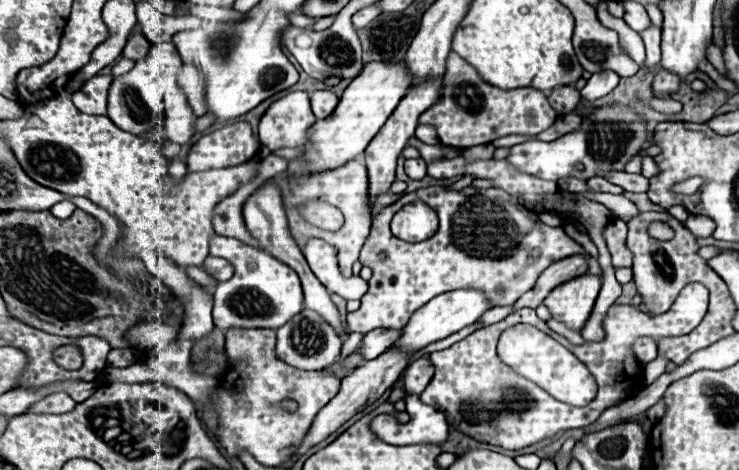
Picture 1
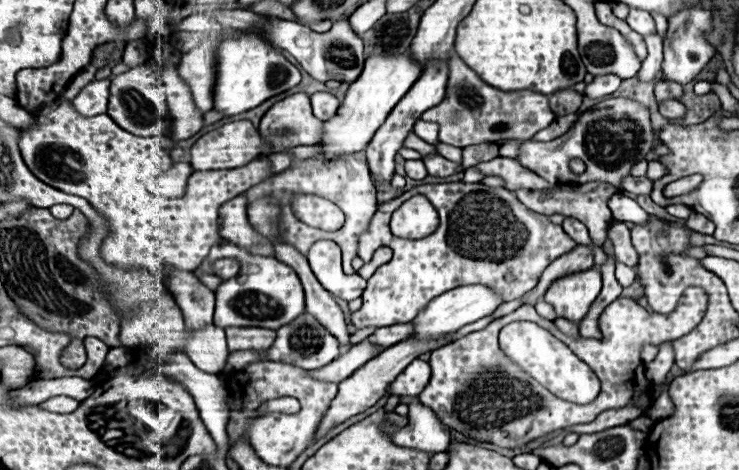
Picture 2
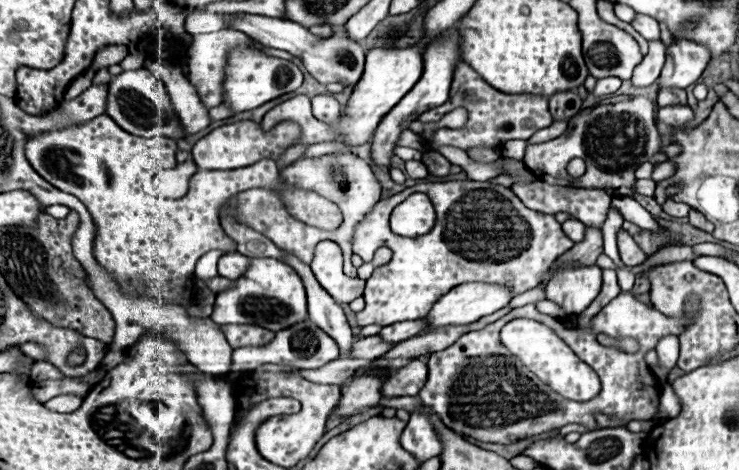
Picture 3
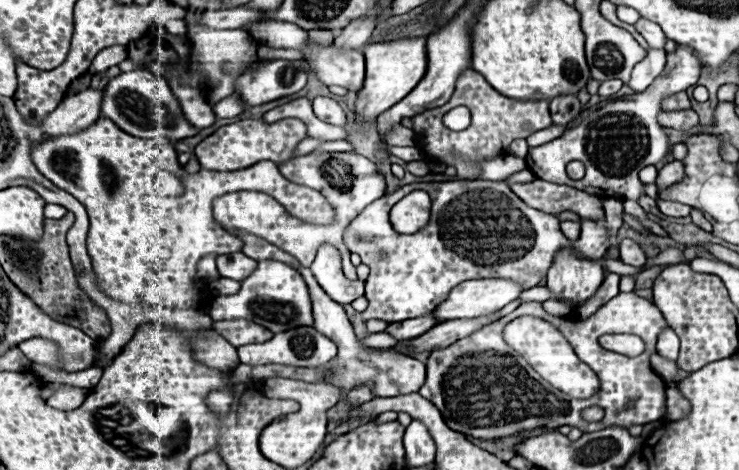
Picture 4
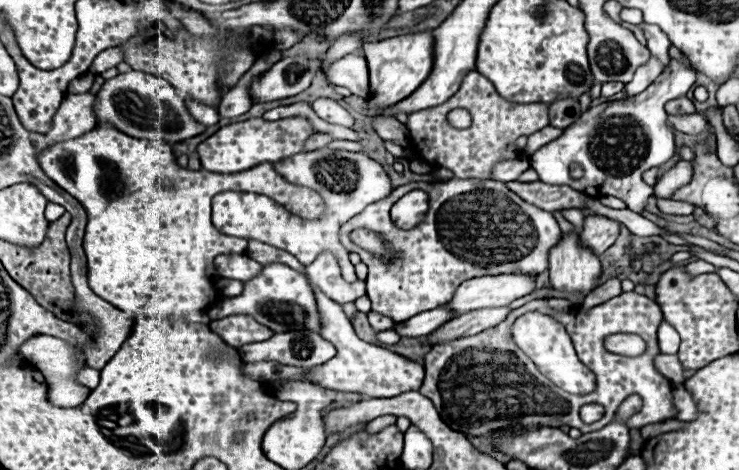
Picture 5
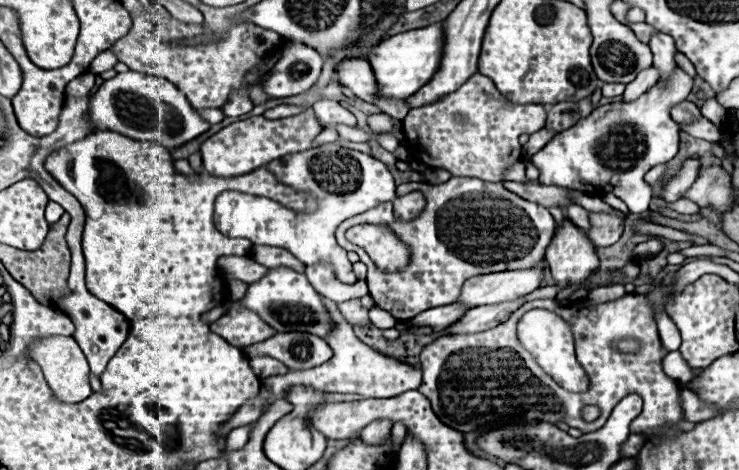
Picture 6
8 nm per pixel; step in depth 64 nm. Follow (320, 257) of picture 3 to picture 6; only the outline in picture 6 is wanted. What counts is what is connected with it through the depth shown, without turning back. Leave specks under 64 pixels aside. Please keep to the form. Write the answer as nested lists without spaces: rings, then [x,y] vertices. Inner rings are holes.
[[[318,262],[312,266],[306,266],[306,276],[318,294],[322,294],[324,298],[330,298],[336,304],[352,300],[352,298],[362,298],[369,294],[365,280],[358,280],[354,284],[344,284],[336,278],[334,268],[328,262]]]

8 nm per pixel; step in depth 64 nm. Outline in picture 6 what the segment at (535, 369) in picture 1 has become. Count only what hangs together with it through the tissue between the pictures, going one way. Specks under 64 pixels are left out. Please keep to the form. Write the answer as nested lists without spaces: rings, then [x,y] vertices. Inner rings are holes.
[[[544,310],[526,312],[518,322],[518,340],[534,356],[540,368],[562,388],[570,392],[586,392],[590,388],[590,378],[584,372],[584,368],[578,364],[576,354],[574,354],[572,332],[568,324],[560,320],[560,316],[556,316],[554,312],[544,312]]]

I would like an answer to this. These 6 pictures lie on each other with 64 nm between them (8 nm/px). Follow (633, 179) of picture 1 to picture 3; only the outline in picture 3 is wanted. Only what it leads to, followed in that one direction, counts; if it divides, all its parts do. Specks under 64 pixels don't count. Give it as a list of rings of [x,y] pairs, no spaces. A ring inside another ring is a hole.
[[[636,180],[632,188],[634,188],[634,192],[636,192],[636,194],[654,196],[654,188],[656,188],[656,182],[654,182],[654,180]]]

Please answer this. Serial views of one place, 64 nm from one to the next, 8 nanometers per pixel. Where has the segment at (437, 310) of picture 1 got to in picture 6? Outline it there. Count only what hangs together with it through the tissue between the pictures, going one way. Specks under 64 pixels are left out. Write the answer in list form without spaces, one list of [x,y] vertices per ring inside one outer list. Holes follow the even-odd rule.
[[[542,268],[474,276],[464,282],[460,298],[456,302],[468,308],[512,302],[520,296],[534,292],[540,284],[540,276],[542,276]]]

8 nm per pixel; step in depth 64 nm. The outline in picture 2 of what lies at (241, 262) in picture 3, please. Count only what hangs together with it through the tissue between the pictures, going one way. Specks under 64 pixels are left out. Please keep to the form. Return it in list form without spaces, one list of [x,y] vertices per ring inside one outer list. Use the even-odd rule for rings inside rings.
[[[222,258],[222,260],[216,260],[216,262],[212,264],[212,268],[214,268],[214,274],[216,274],[218,278],[230,280],[230,278],[234,278],[234,276],[239,273],[240,263],[237,260]]]

